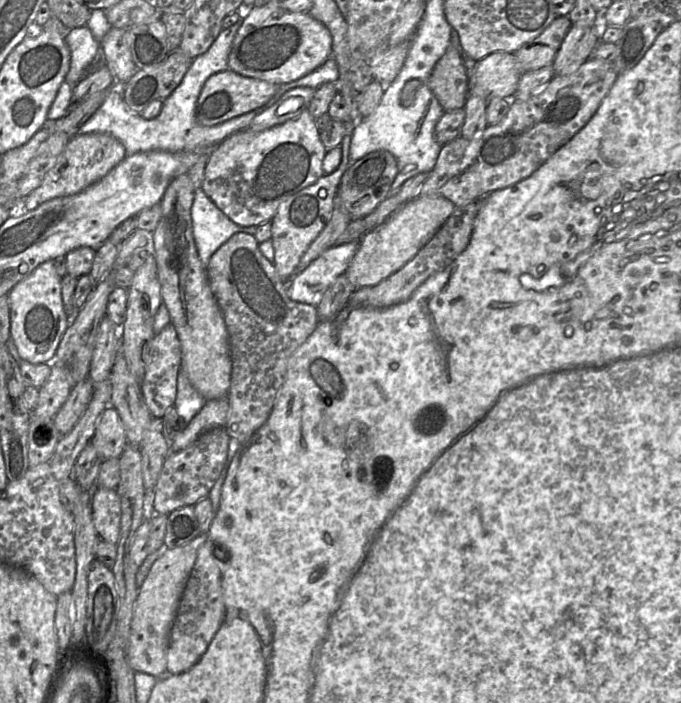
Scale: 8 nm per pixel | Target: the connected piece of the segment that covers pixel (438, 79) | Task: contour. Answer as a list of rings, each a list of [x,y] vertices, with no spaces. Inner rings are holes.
[[[453,45],[435,64],[428,86],[444,111],[463,108],[469,95],[468,71]]]

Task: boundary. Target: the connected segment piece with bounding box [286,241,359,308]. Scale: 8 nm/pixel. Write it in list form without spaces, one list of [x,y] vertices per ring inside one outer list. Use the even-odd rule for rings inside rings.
[[[353,241],[342,245],[335,245],[323,252],[309,266],[302,271],[296,272],[288,281],[286,285],[287,296],[295,302],[309,304],[316,308],[320,304],[325,291],[340,275],[345,273],[358,247],[359,241]]]

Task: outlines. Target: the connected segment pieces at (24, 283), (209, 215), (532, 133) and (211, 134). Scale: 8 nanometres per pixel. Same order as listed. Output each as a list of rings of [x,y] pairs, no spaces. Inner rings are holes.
[[[47,260],[19,281],[8,293],[10,337],[19,356],[30,363],[53,362],[60,340],[69,326],[71,319],[63,305],[61,279],[56,273],[54,260]]]
[[[200,188],[191,208],[193,237],[204,267],[213,253],[236,233],[254,236],[257,226],[240,226],[228,218]]]
[[[590,57],[575,72],[565,76],[555,75],[530,99],[526,101],[509,99],[511,106],[499,124],[488,125],[477,138],[465,139],[460,136],[442,145],[436,165],[420,188],[417,197],[440,196],[450,200],[455,207],[462,207],[529,177],[588,123],[615,83],[617,76],[612,63]]]
[[[240,19],[234,25],[222,29],[210,48],[192,60],[179,86],[164,100],[160,114],[154,119],[145,119],[140,113],[130,111],[122,97],[122,85],[113,84],[97,111],[80,128],[79,134],[108,134],[118,139],[125,147],[127,155],[138,152],[167,151],[187,152],[203,151],[209,154],[230,135],[248,129],[252,120],[267,108],[275,104],[289,90],[289,85],[278,86],[276,93],[264,106],[246,114],[234,117],[214,126],[202,126],[195,120],[195,107],[207,79],[218,72],[228,70],[228,57],[233,40],[242,24]]]

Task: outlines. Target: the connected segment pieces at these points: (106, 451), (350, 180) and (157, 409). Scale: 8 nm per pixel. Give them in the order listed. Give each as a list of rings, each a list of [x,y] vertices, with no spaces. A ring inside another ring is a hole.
[[[113,407],[99,416],[90,444],[103,459],[119,458],[128,444],[122,421]]]
[[[388,151],[371,152],[352,163],[344,172],[337,194],[342,199],[351,218],[370,214],[391,193],[391,185],[398,174],[396,158]]]
[[[168,323],[148,341],[142,350],[145,374],[140,383],[145,404],[152,417],[161,419],[174,405],[176,398],[177,374],[181,368],[181,347],[174,326]]]

